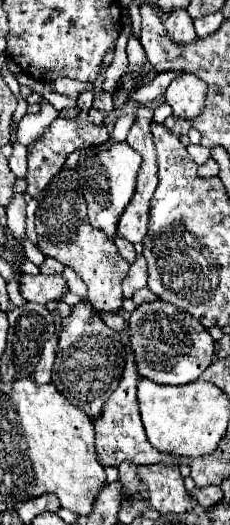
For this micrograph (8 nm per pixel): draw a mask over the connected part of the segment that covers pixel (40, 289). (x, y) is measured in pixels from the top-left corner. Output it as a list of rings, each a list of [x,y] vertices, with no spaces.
[[[20,275],[20,293],[26,301],[38,301],[46,305],[52,299],[62,299],[68,293],[62,275]]]

